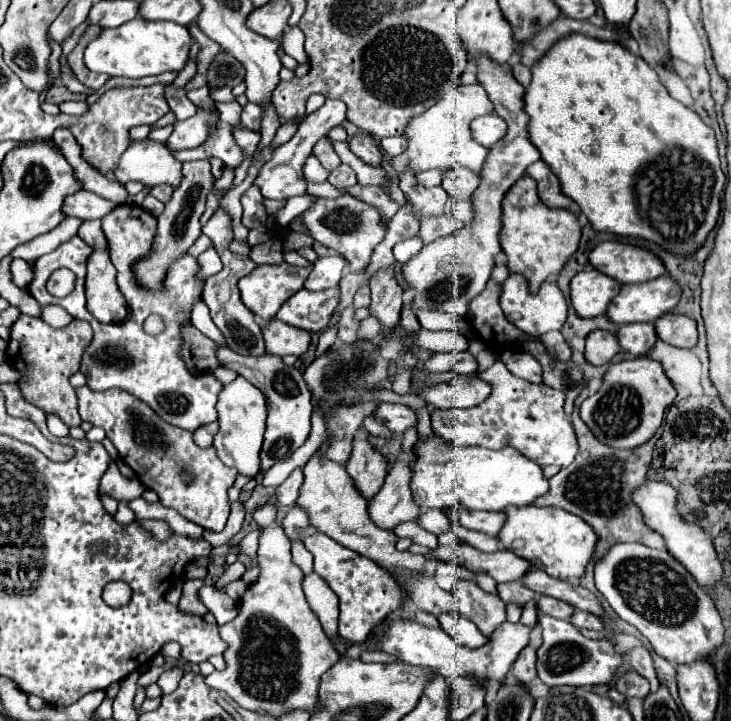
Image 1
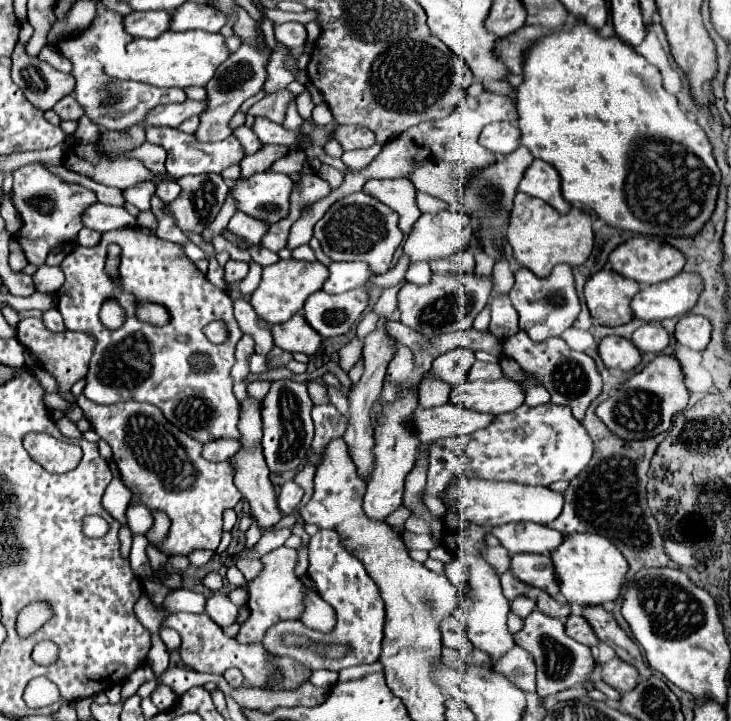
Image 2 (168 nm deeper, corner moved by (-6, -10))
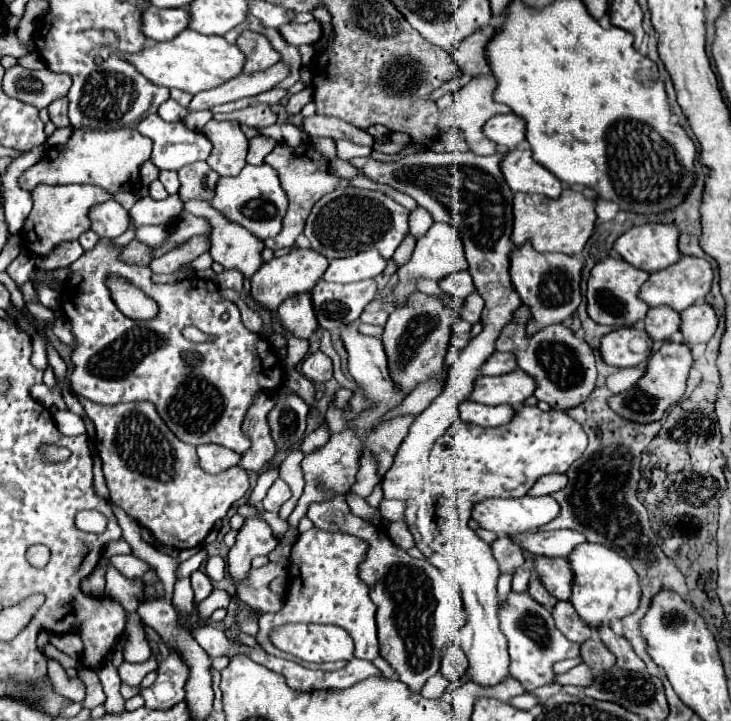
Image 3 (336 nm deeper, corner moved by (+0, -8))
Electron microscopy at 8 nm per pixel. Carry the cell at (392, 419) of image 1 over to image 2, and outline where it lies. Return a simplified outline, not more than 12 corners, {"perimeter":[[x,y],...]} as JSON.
{"perimeter":[[448,402],[416,408],[412,428],[424,444],[472,434],[492,414],[470,412]]}

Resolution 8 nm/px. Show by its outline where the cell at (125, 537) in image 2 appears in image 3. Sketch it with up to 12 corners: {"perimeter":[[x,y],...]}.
{"perimeter":[[132,554],[112,556],[110,564],[128,578],[142,578],[150,568]]}

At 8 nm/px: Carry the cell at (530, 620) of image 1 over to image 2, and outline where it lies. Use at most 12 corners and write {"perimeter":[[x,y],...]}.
{"perimeter":[[518,644],[496,670],[520,690],[536,692],[536,664]]}

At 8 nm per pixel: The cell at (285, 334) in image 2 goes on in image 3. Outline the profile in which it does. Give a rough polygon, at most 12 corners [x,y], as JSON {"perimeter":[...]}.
{"perimeter":[[310,294],[278,306],[282,326],[308,340],[318,328]]}

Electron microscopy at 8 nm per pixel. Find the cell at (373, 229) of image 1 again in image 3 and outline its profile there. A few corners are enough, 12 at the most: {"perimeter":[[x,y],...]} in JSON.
{"perimeter":[[378,190],[324,194],[304,234],[328,260],[408,234],[408,210]]}

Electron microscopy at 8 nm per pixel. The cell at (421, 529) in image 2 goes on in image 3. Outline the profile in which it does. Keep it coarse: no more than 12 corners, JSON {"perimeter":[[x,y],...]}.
{"perimeter":[[382,498],[378,512],[384,520],[402,520],[406,504]]}

